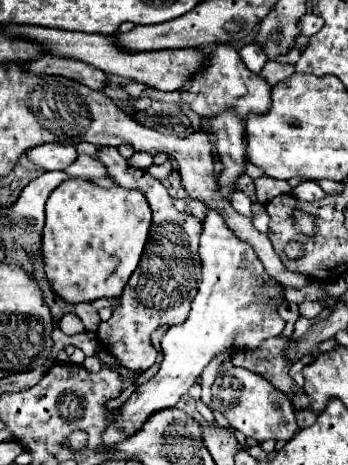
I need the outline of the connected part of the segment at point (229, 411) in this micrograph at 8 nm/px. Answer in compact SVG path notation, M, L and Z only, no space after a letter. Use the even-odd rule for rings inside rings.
M233 367L229 371L219 373L215 377L211 393L213 393L213 409L221 411L227 417L227 421L245 437L253 437L259 443L267 439L289 441L299 429L295 423L291 401L281 391L277 391L269 381L261 379L259 375L247 369Z

